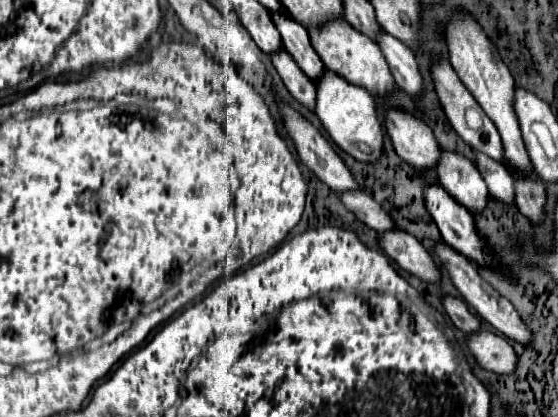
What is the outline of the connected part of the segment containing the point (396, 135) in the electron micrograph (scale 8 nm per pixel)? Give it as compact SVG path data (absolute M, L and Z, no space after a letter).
M387 109L385 131L401 159L417 169L435 167L439 159L439 145L433 131L421 119L403 109Z

